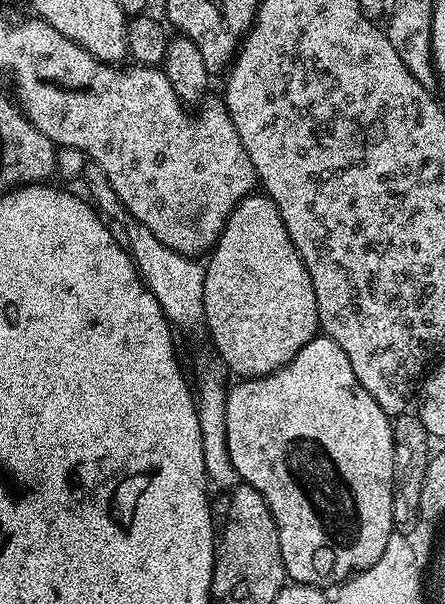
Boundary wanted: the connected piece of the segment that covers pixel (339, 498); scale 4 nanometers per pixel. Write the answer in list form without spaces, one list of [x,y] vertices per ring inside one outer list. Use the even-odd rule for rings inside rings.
[[[319,334],[314,340],[310,340],[296,354],[295,359],[290,360],[284,368],[279,368],[268,376],[243,378],[235,383],[239,384],[230,385],[225,406],[229,458],[233,458],[233,466],[237,470],[240,481],[253,486],[253,490],[260,492],[273,514],[277,534],[281,538],[281,558],[285,562],[288,581],[312,586],[328,586],[327,584],[339,586],[356,573],[361,573],[373,566],[381,558],[395,523],[393,518],[393,494],[395,493],[393,434],[389,417],[381,410],[381,406],[377,406],[373,394],[369,394],[369,390],[365,390],[365,386],[357,382],[353,374],[353,366],[349,366],[349,358],[345,358],[345,350],[341,350],[341,346],[337,346],[337,342],[333,342],[328,336]]]

